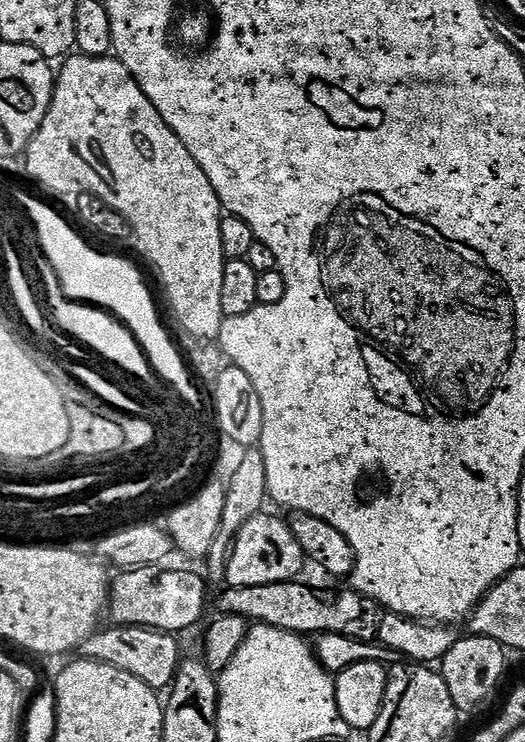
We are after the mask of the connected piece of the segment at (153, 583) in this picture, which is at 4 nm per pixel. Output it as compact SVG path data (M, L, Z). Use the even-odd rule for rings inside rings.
M169 566L133 568L119 573L110 584L111 623L116 626L153 628L159 632L181 634L192 628L204 616L208 604L208 588L205 577L180 568L175 572Z

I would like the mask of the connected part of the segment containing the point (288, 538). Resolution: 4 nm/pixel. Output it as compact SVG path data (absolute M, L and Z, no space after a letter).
M259 512L238 530L235 540L232 541L228 565L224 571L227 587L266 586L296 580L304 564L306 565L304 551L302 546L298 546L298 538L294 538L291 523L271 516L270 512Z

